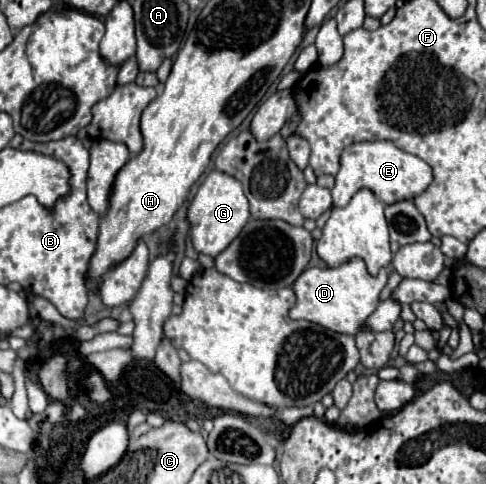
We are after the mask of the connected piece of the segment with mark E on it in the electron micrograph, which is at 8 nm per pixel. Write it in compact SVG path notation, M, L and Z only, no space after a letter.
M357 142L343 150L341 168L335 176L333 206L347 206L357 190L371 190L383 204L395 204L399 200L413 200L433 182L433 168L415 154L399 150L391 142Z

